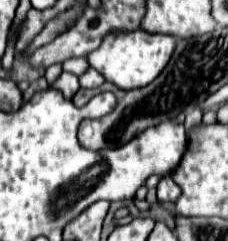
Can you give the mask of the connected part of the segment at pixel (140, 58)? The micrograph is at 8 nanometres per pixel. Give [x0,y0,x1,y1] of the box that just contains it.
[88,29,176,89]

